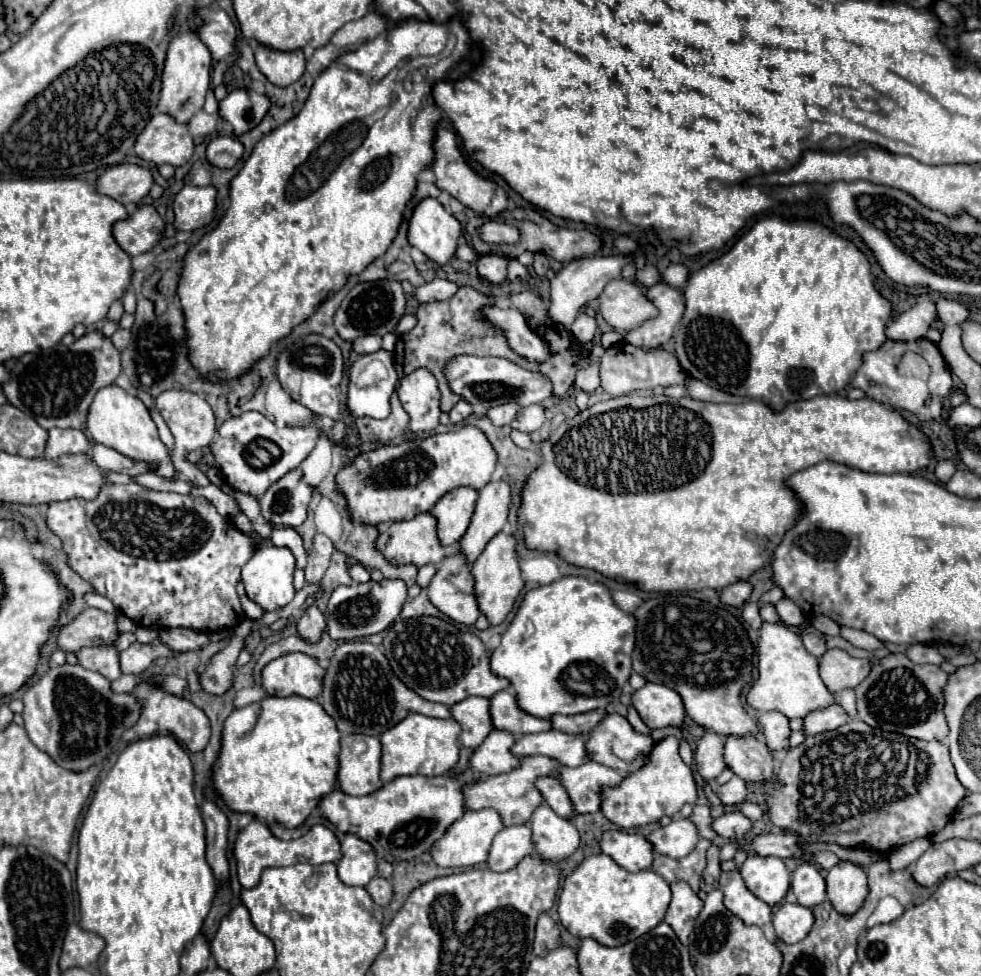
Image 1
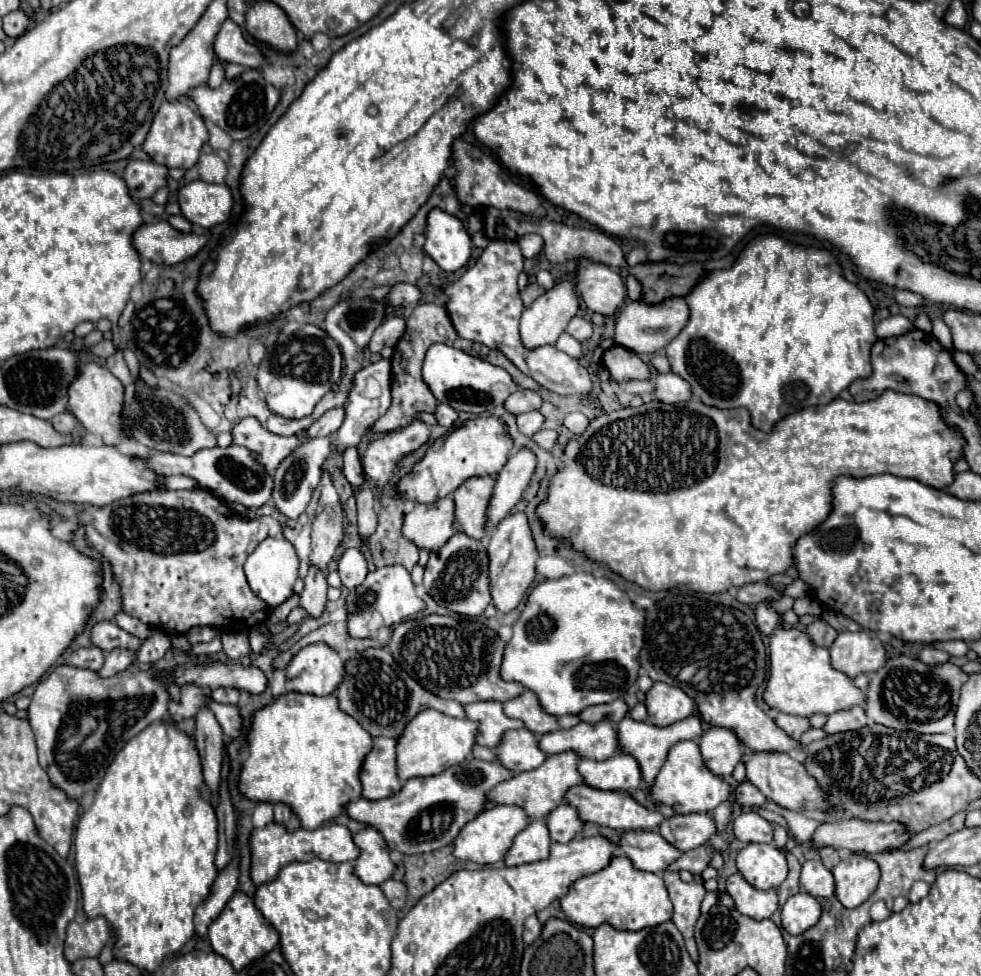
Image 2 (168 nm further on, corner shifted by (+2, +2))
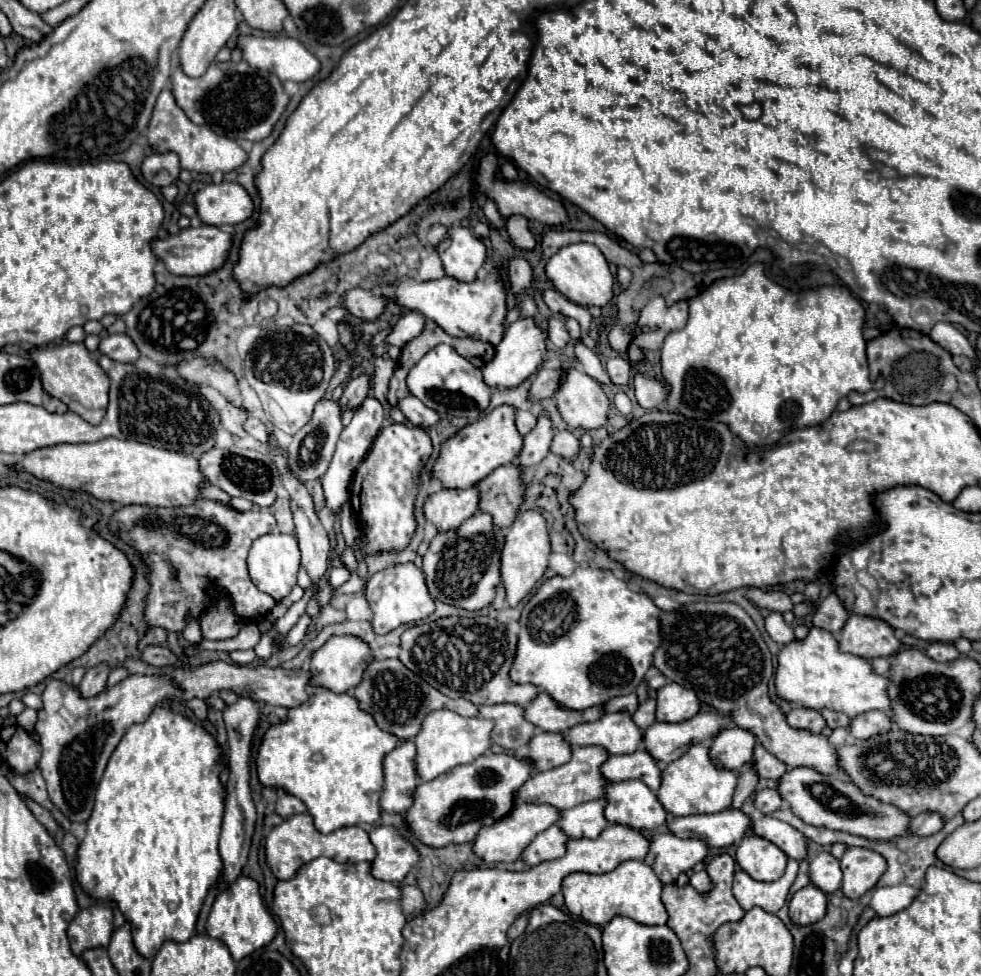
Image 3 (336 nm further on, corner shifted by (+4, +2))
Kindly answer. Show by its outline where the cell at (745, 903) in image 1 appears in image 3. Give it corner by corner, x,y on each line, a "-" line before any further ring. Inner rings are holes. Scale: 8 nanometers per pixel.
789,858
785,874
775,882
757,882
747,876
747,872
737,872
733,878
733,894
743,910
751,910
753,906
763,908
765,912
775,914
787,900
787,892
797,876
797,860

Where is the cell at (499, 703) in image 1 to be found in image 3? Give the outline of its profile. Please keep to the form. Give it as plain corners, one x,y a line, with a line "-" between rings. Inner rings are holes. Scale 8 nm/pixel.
543,690
529,702
529,706
523,710
523,716
543,732
561,732
561,734
571,726
583,722
581,712
557,706

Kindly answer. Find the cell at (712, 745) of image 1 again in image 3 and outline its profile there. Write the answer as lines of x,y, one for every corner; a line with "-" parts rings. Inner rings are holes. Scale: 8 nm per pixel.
739,726
721,730
709,744
709,756
717,768
741,770
751,760
755,736

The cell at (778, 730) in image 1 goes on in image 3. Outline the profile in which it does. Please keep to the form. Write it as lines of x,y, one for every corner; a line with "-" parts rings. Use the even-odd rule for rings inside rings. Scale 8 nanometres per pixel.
793,708
789,714
787,714
787,724
791,728
797,728
797,730
809,730
813,734
821,734
825,730
825,720
821,718
821,714
817,710
809,710
809,708

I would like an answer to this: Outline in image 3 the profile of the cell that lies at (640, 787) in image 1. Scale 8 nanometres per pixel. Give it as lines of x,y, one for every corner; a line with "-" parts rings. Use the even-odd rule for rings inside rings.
693,744
681,758
677,758
661,772
661,788
657,792
657,798
663,804
663,808
673,816
715,814
729,808
735,784
737,784
737,772
717,770
715,764
709,760
707,746

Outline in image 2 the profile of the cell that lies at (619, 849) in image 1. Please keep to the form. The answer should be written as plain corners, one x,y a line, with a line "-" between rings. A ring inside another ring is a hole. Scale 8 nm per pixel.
635,830
625,832
621,836
621,852
633,860
637,870
647,870
655,874
663,874
667,864
675,862
683,852
671,846
659,832
653,830

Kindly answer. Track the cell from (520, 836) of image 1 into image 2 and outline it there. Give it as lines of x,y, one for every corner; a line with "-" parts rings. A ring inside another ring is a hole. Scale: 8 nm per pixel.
533,820
521,834
515,836
511,850
505,856
507,866
521,866
529,862
539,862
549,856
551,836
543,822

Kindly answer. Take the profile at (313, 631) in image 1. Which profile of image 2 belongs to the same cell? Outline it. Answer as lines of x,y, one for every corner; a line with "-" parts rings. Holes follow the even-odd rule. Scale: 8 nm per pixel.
309,566
309,572
305,576
305,590
301,592
299,598
299,606
307,610
309,616
317,618
323,614
325,610
325,602
327,602
327,580
325,580
325,572

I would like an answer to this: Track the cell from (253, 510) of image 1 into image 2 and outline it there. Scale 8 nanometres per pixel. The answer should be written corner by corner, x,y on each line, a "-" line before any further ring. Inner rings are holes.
233,444
229,448
215,446
215,448
199,450
199,452
195,452
195,456
189,456
189,458
179,456
179,454
153,452
153,454
147,454
145,460
159,474
165,474
165,476
185,474
185,476
195,478
203,490
211,492
213,496
219,496
219,500
223,500
223,502
239,502
247,508
259,508
271,500
273,474
267,472
263,468
263,464
259,464
259,458
255,456
255,452
251,452
243,446
237,446
237,444

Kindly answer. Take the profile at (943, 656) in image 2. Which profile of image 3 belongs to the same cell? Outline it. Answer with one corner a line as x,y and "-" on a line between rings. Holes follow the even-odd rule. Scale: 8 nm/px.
933,642
933,644
929,644
925,654
931,660
935,660
935,662
951,662
951,660
955,660
955,658
961,656
953,644
945,644
945,642

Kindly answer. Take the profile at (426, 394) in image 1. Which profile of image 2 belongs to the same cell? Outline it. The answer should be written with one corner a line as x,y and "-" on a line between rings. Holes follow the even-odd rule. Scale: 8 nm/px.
413,420
407,428
387,432
377,436
363,454
363,472
375,488
375,496
381,494
383,486
393,478
393,468
397,462
429,440
429,426

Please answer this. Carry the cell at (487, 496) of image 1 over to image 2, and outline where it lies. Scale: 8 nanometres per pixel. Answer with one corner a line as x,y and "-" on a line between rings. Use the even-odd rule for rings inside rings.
519,448
515,450
515,454
511,454
503,470
497,474
495,492
489,504
489,522
487,522
489,530
493,530
499,524
499,520
503,520
511,512
511,508
519,502
523,490
527,488
535,472
535,466
537,456
533,450

